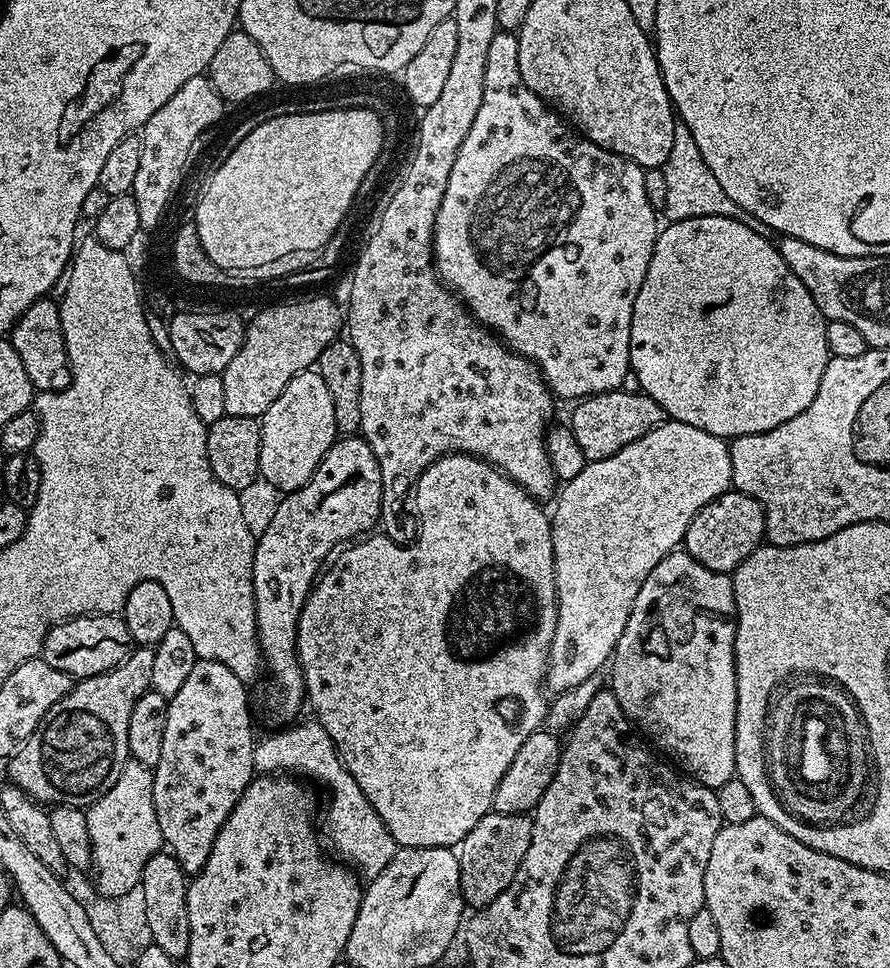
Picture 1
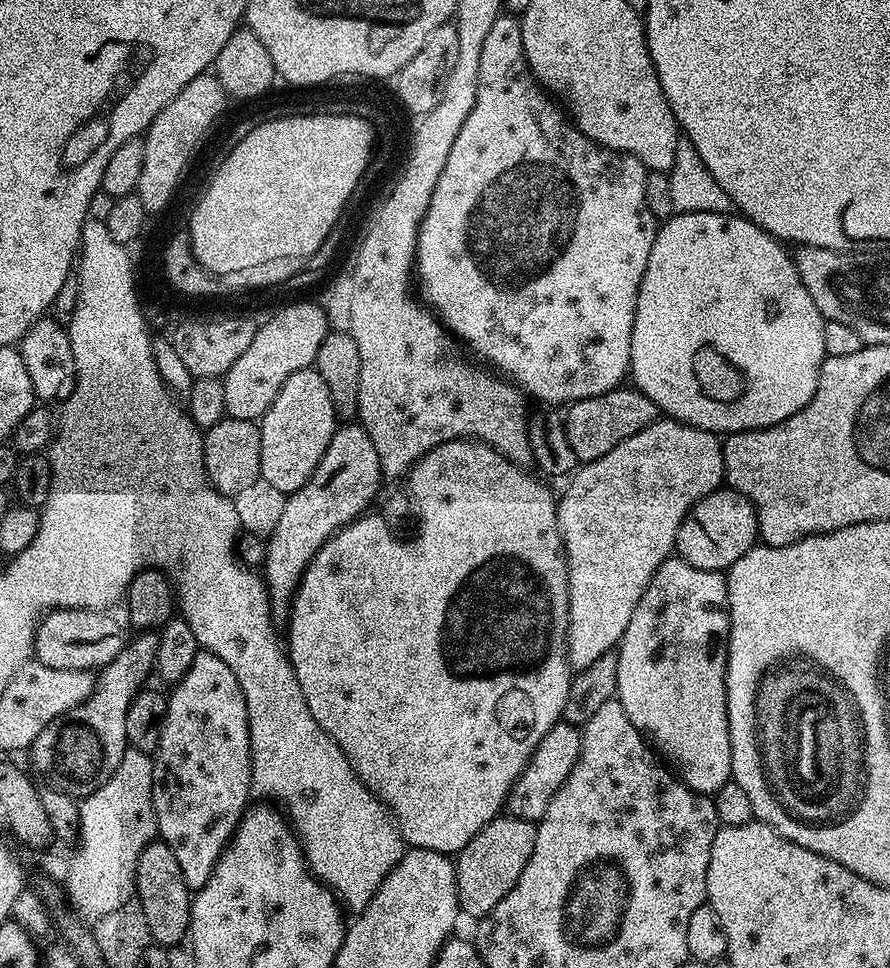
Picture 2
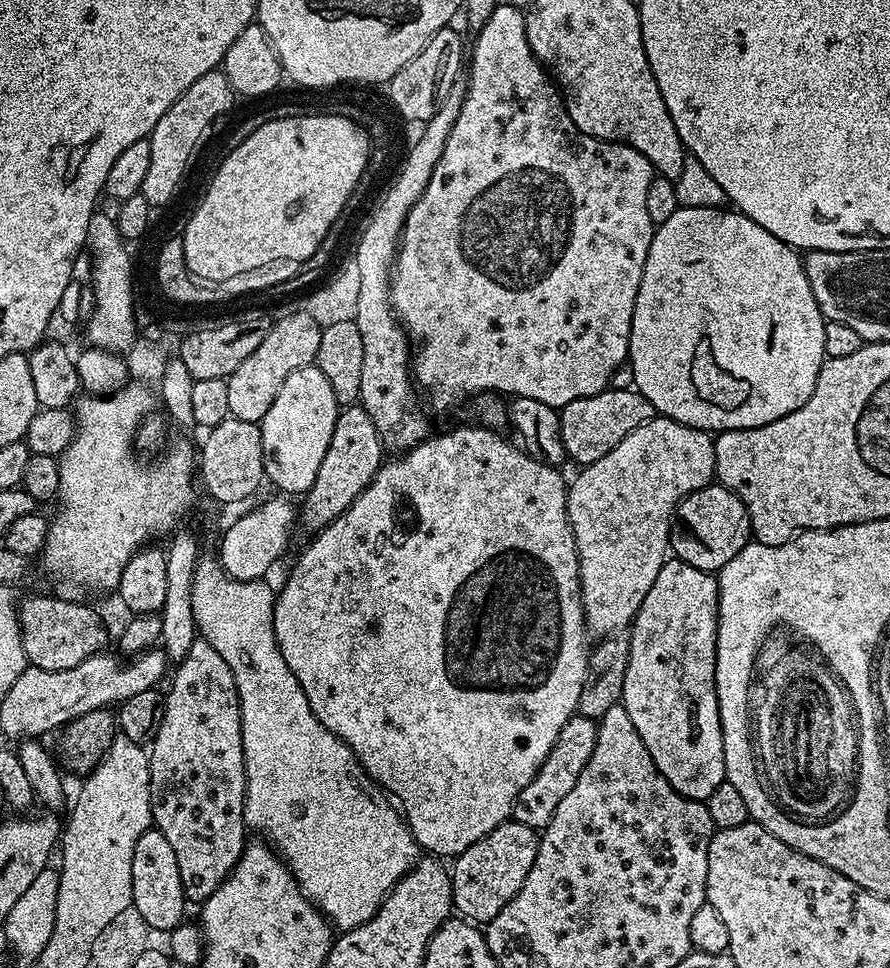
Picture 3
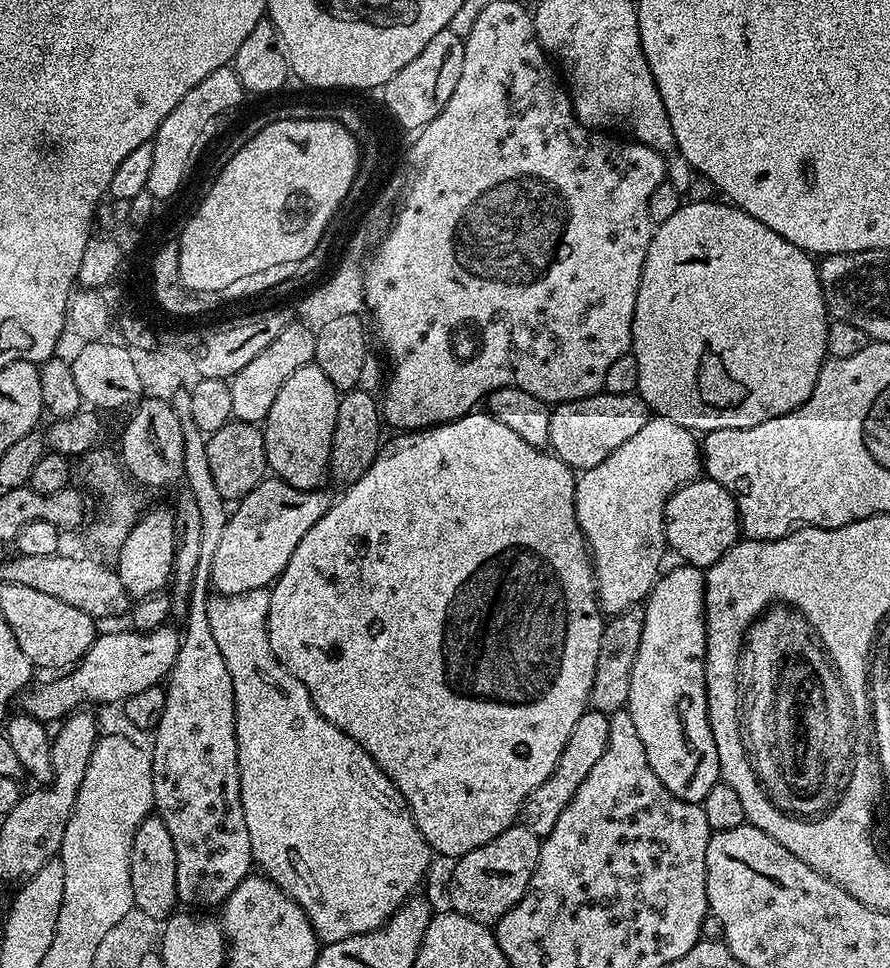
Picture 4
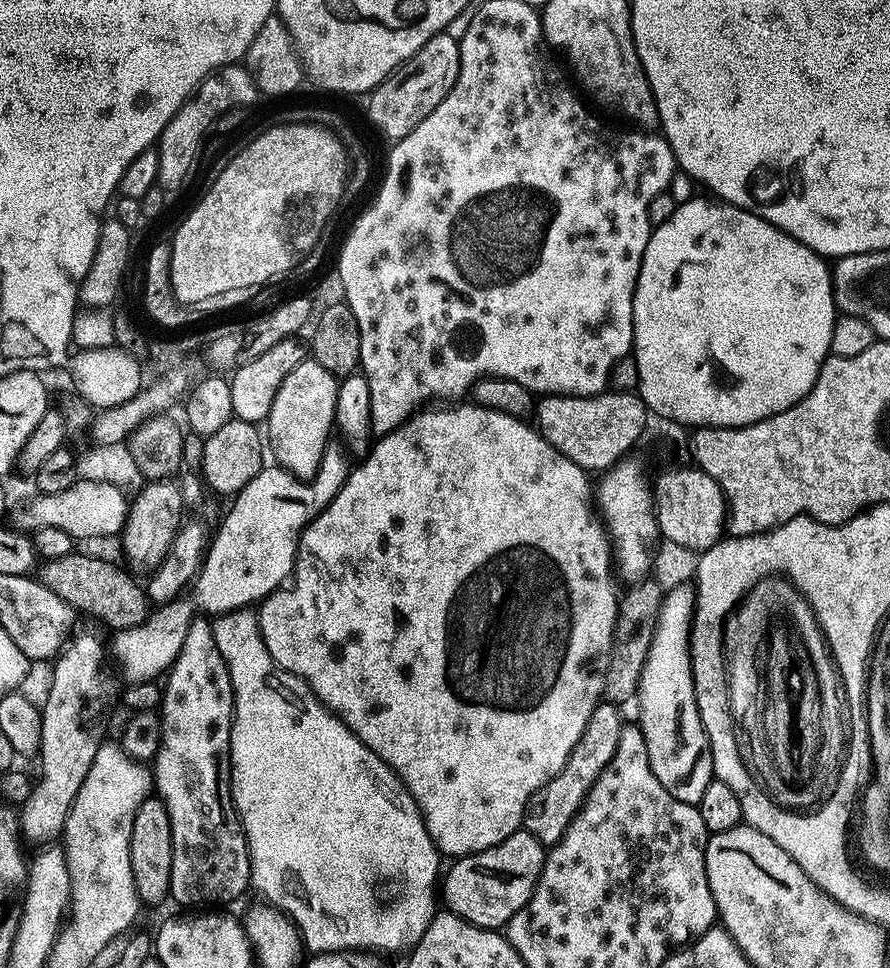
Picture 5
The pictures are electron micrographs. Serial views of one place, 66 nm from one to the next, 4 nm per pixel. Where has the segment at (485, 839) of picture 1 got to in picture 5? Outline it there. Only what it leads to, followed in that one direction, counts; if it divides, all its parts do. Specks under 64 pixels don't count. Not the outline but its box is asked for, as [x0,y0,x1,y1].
[442,830,545,929]

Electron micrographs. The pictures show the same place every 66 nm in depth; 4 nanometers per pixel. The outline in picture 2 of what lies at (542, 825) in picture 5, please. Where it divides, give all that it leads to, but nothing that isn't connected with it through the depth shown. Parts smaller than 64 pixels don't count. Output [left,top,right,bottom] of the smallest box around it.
[506,722,582,822]

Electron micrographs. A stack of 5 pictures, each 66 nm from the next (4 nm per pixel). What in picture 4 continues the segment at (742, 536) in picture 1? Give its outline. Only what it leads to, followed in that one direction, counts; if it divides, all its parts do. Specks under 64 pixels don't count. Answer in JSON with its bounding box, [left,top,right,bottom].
[664,478,741,570]

